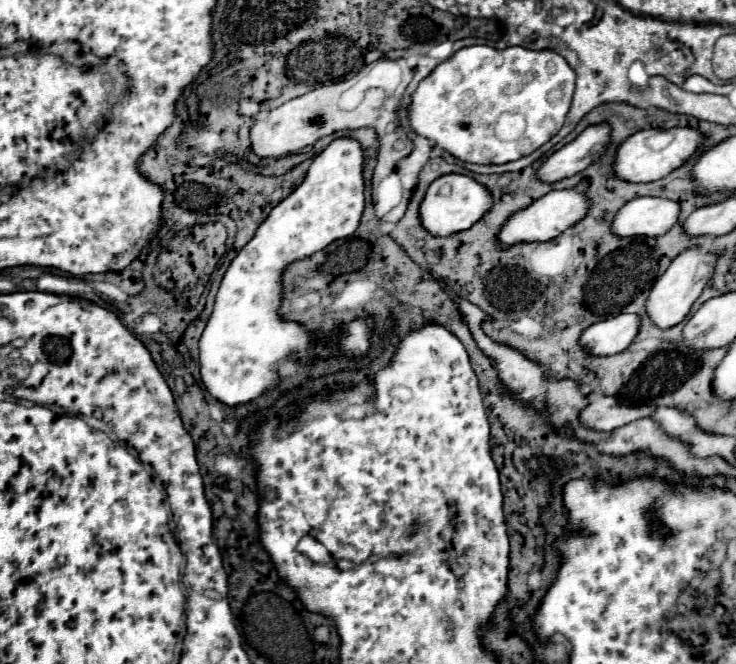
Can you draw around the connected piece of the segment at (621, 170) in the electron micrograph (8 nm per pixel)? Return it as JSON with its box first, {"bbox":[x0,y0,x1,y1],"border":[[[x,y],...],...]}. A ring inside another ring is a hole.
{"bbox":[614,126,706,182],"border":[[[676,126],[670,130],[652,128],[652,130],[636,132],[624,144],[620,144],[616,152],[616,160],[614,160],[614,172],[618,172],[622,180],[630,180],[630,182],[660,180],[668,176],[672,170],[684,166],[690,160],[690,156],[702,146],[704,138],[706,136],[700,130],[690,128],[690,126]]]}

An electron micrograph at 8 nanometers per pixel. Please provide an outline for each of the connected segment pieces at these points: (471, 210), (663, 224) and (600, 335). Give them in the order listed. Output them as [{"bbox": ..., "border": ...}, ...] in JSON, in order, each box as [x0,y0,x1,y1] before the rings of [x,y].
[{"bbox":[420,174,494,236],"border":[[[446,174],[430,184],[430,188],[420,204],[420,216],[422,216],[424,228],[430,230],[430,234],[450,236],[454,232],[474,226],[492,208],[492,204],[494,204],[492,194],[484,184],[480,184],[474,178],[464,176],[464,174]]]},{"bbox":[612,196,680,236],"border":[[[640,196],[630,200],[616,216],[612,232],[618,236],[662,236],[680,216],[680,202],[660,196]]]},{"bbox":[582,314,640,356],"border":[[[618,314],[586,328],[582,346],[594,356],[612,356],[626,350],[640,330],[638,314]]]}]

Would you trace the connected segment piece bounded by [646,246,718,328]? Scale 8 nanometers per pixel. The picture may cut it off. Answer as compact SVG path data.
M692 246L672 260L670 268L656 280L656 284L648 296L648 302L646 302L648 316L652 318L652 322L658 328L672 328L680 320L686 318L686 314L690 312L696 298L702 294L706 284L712 280L716 260L718 260L718 254L704 252L700 246Z

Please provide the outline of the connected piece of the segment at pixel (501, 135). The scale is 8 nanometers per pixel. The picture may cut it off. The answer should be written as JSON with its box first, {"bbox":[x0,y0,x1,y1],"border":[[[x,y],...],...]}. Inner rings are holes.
{"bbox":[410,46,576,164],"border":[[[466,46],[438,64],[412,96],[410,126],[462,162],[504,164],[532,154],[564,124],[576,72],[554,50]]]}

